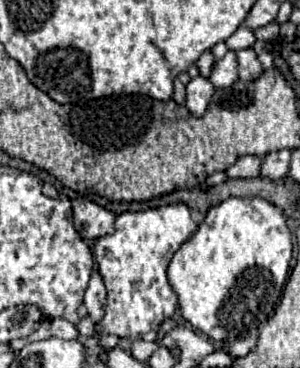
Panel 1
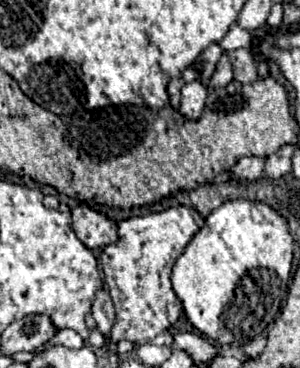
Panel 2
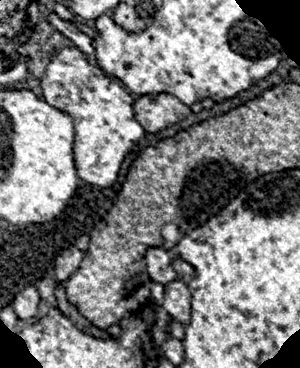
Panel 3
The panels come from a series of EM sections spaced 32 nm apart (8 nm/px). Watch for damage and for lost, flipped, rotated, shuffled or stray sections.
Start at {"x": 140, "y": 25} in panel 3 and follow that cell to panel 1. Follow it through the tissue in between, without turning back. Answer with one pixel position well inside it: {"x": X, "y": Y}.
{"x": 19, "y": 321}

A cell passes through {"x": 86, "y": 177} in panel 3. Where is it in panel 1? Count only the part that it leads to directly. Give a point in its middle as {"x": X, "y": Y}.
{"x": 134, "y": 261}

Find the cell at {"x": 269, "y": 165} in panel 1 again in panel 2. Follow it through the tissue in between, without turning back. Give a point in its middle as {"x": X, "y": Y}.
{"x": 277, "y": 164}

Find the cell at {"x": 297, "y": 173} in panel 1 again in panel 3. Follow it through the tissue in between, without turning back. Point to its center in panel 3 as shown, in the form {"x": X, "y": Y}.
{"x": 25, "y": 303}

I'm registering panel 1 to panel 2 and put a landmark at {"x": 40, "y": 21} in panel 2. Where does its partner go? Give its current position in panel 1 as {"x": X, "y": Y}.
{"x": 49, "y": 9}

